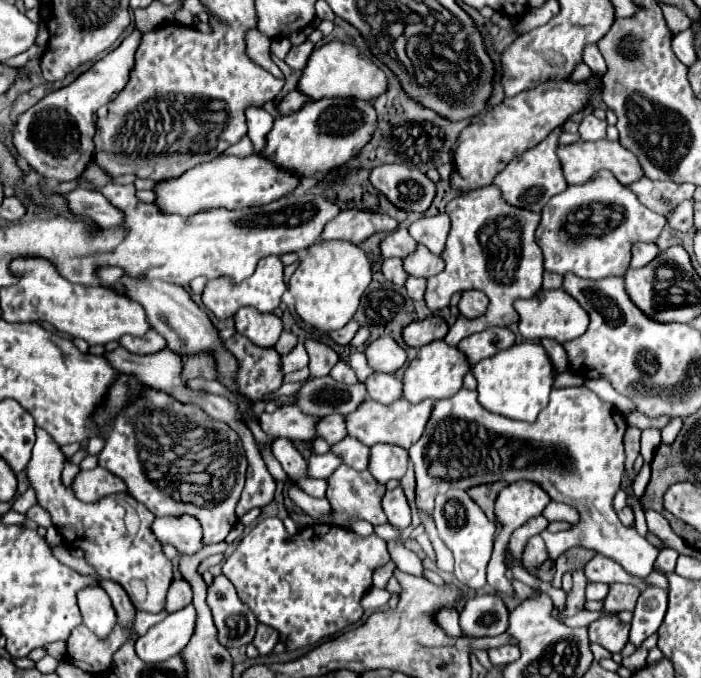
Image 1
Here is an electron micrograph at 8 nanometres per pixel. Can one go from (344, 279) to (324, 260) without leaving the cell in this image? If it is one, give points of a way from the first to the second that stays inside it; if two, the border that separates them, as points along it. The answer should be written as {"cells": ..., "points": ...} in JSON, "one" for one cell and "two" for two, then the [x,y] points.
{"cells":"one","points":[[343,285],[327,282]]}

